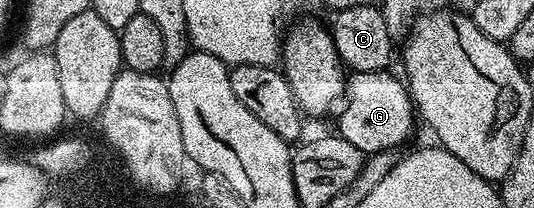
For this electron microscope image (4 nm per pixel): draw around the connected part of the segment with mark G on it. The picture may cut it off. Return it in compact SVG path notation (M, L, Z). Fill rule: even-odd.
M387 69L353 73L346 82L346 93L339 107L341 110L338 134L366 156L403 147L403 142L408 138L408 129L412 126L412 95L408 93L407 85L390 73Z

